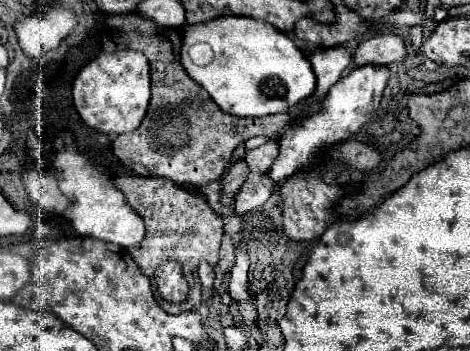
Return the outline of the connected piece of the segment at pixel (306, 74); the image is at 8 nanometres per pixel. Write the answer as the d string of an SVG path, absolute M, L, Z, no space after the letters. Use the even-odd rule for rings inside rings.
M215 17L205 23L187 23L181 27L181 65L187 75L199 83L221 111L237 117L265 117L287 113L289 107L307 99L315 91L315 73L295 41L273 25L251 17ZM207 43L213 57L205 65L193 63L189 47Z

